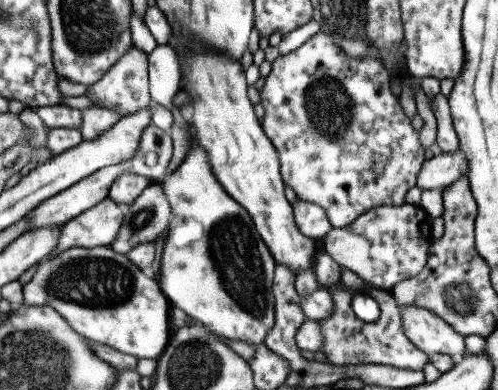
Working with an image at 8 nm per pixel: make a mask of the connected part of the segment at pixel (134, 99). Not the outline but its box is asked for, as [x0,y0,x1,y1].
[84,45,150,117]

